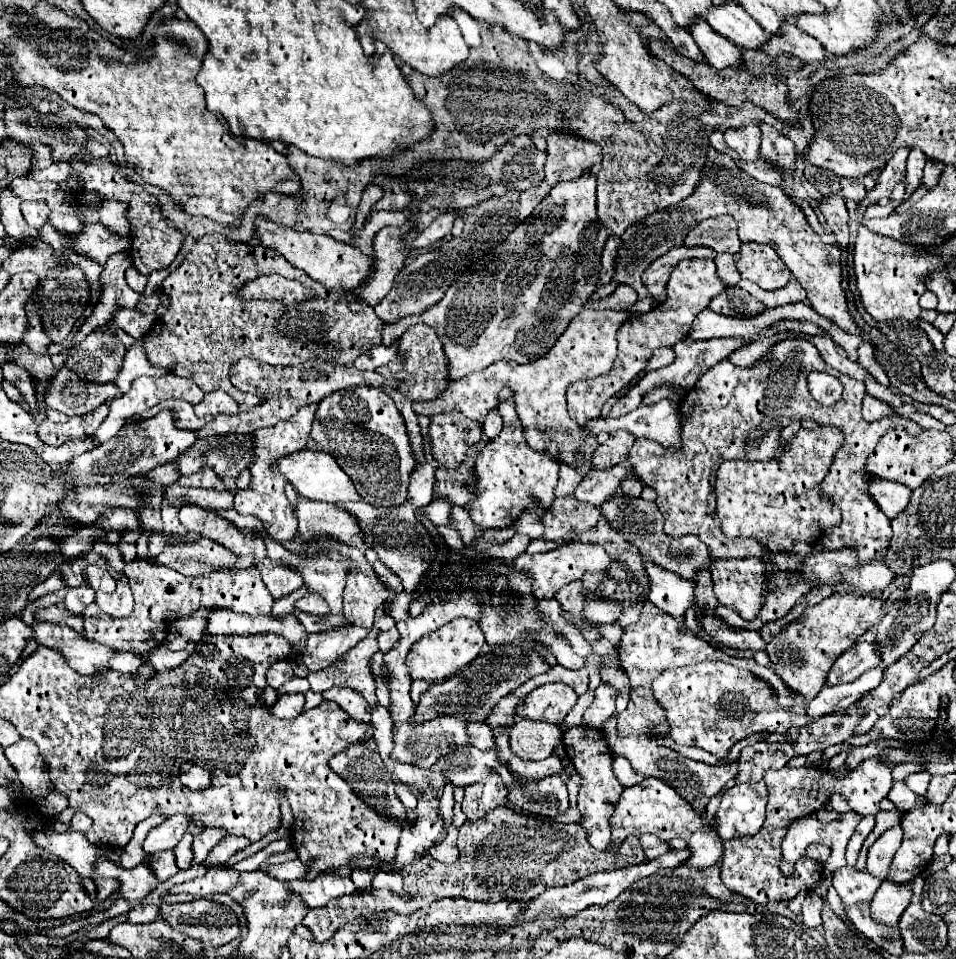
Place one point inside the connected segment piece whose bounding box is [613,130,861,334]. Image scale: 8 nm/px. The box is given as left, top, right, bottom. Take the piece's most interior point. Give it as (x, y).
(763, 213)

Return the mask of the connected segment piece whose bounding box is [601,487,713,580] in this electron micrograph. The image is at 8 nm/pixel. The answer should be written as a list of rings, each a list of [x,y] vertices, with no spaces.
[[[651,487],[643,488],[641,498],[635,498],[635,496],[629,498],[625,494],[613,494],[609,500],[605,500],[601,504],[601,514],[607,518],[607,522],[611,524],[611,528],[615,532],[619,532],[627,542],[633,542],[639,548],[639,552],[645,560],[657,562],[659,566],[665,566],[665,570],[675,572],[681,578],[693,580],[703,566],[709,568],[713,564],[713,558],[711,558],[707,546],[701,542],[699,536],[687,534],[685,540],[675,540],[661,530],[663,528],[661,512],[657,510],[655,502],[645,502],[645,500],[655,501],[656,498],[657,494]]]

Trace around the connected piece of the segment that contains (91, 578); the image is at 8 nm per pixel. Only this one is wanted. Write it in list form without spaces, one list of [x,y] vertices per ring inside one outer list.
[[[88,566],[85,569],[85,577],[87,578],[88,585],[95,591],[112,591],[110,586],[110,573],[98,566]]]

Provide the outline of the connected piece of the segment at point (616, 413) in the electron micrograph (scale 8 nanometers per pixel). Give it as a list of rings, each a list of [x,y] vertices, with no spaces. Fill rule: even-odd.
[[[683,338],[681,342],[677,342],[673,348],[675,348],[675,362],[665,366],[665,368],[659,368],[659,370],[651,370],[647,372],[625,396],[619,396],[617,402],[613,404],[611,408],[611,416],[613,418],[619,418],[631,410],[635,410],[639,404],[641,404],[641,398],[651,392],[653,388],[659,388],[659,386],[673,386],[673,388],[679,388],[681,392],[687,392],[695,386],[695,382],[701,378],[701,374],[705,374],[705,370],[709,370],[709,366],[725,360],[733,350],[741,348],[745,344],[743,338],[713,338],[713,340],[691,340],[691,338]]]

